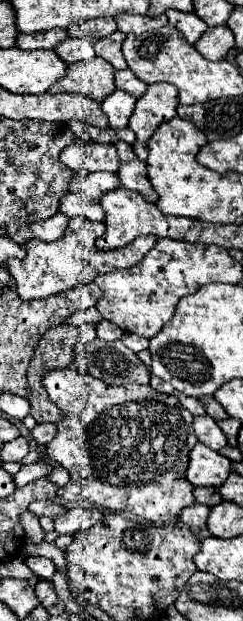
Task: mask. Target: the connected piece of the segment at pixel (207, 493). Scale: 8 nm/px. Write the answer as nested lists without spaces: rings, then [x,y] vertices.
[[[197,487],[193,493],[195,493],[195,499],[207,507],[215,507],[217,503],[223,501],[215,487]]]

